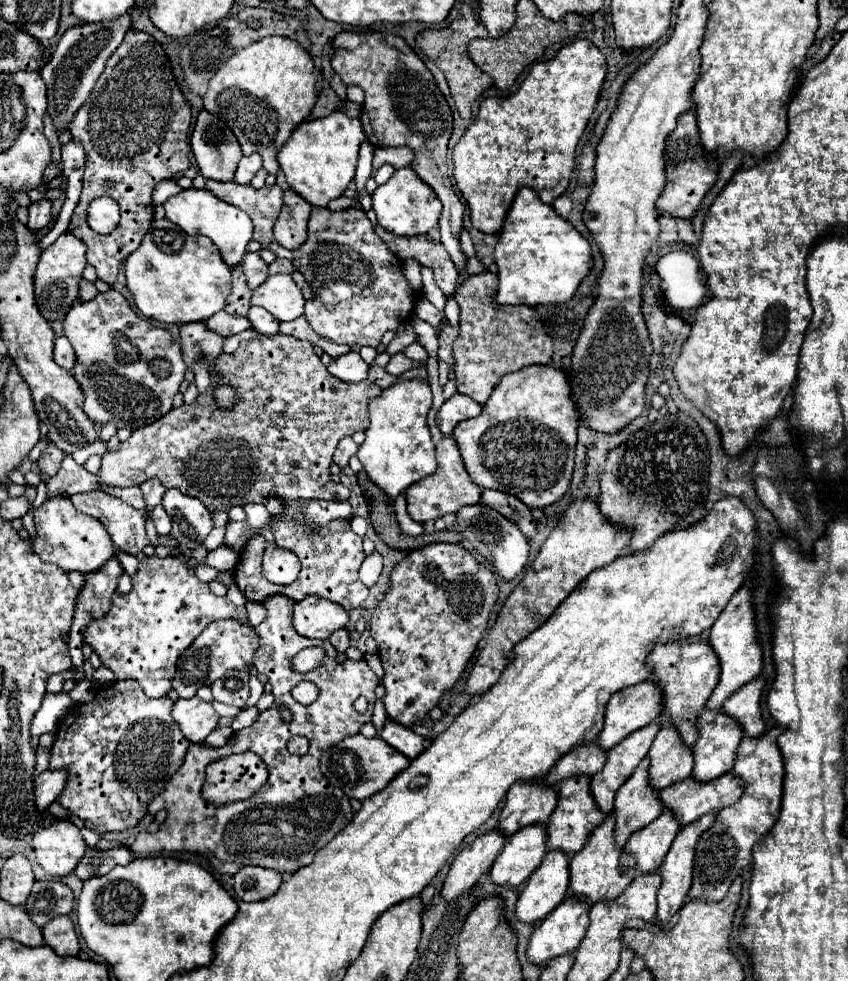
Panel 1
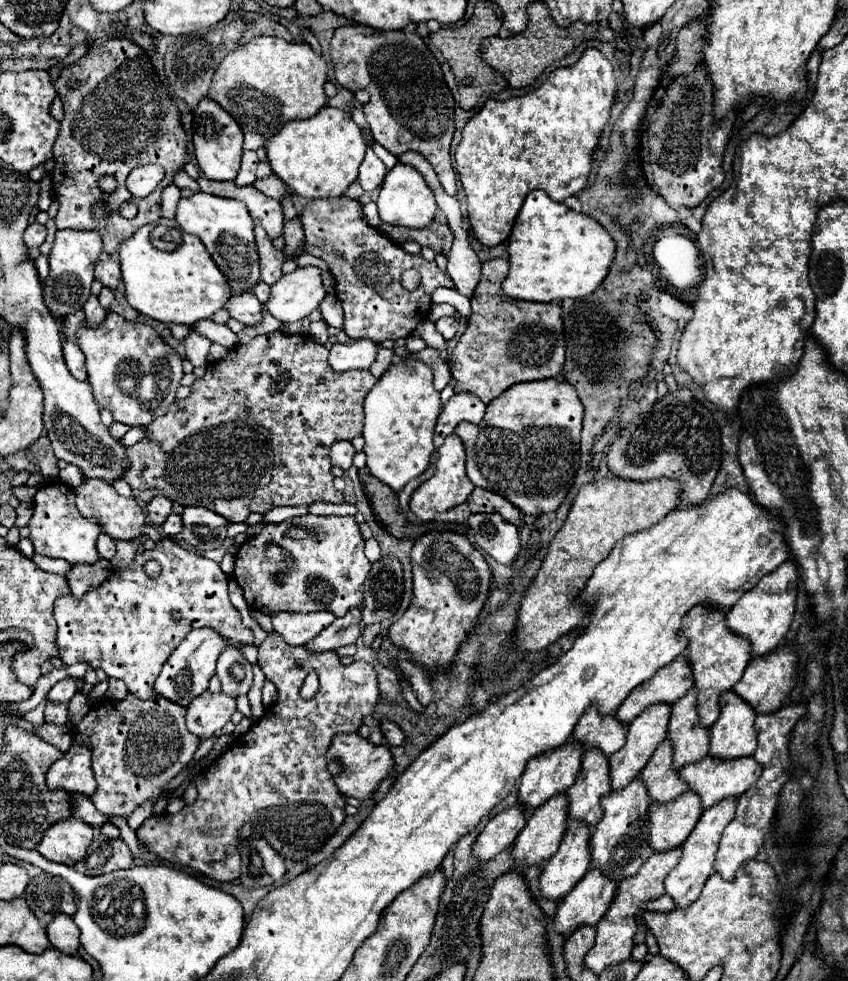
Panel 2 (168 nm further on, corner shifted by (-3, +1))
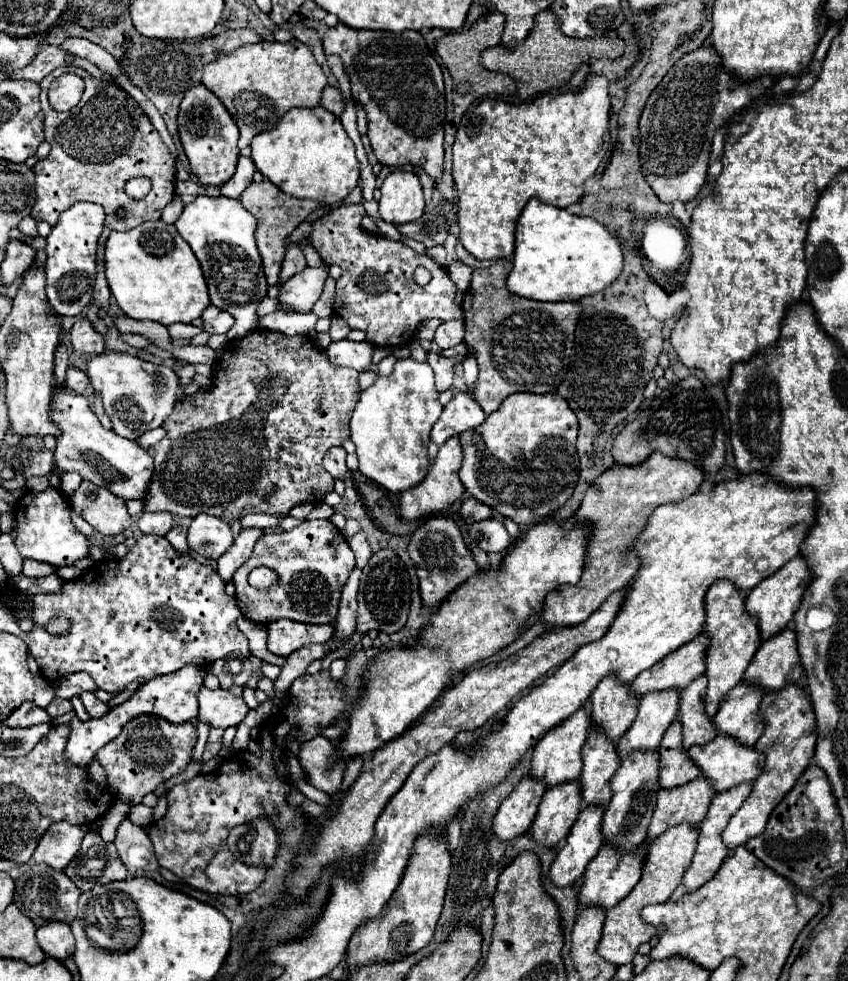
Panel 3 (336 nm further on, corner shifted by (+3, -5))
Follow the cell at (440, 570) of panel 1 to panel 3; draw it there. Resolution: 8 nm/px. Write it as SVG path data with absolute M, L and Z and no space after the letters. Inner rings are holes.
M433 515L429 517L411 537L409 543L409 555L417 565L417 575L419 575L419 587L421 587L421 599L423 605L429 609L437 609L447 593L455 591L461 583L465 583L467 577L475 575L479 571L471 551L465 547L463 537L459 527L455 525L453 519L445 515Z

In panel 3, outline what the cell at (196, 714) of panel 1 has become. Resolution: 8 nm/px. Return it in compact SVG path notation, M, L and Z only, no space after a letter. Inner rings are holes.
M203 687L197 697L199 697L199 719L207 721L211 727L221 729L235 727L249 713L249 707L243 701L243 697L237 697L225 689L211 691Z

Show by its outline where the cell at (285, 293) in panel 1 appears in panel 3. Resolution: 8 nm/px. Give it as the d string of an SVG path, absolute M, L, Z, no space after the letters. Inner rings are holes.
M323 263L319 267L305 267L285 285L281 285L279 305L289 305L289 307L297 309L297 313L309 313L313 303L319 299L327 277L329 277L327 263Z

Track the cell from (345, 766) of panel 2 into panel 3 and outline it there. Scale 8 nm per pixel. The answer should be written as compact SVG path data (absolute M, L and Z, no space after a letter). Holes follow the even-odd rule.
M315 735L309 741L301 743L297 755L303 771L309 777L309 783L329 795L333 795L339 789L345 771L345 763L335 763L331 769L327 769L327 765L331 765L333 755L335 755L335 745L323 735Z

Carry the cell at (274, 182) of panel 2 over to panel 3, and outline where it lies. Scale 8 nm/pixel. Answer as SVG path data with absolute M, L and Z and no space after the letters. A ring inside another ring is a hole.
M263 179L261 183L251 183L243 193L241 193L241 203L243 207L253 213L259 221L257 227L257 247L259 253L263 257L263 271L265 277L269 281L269 285L277 285L279 283L279 271L281 271L281 263L285 259L285 251L289 245L293 245L289 241L289 235L297 229L297 225L301 221L305 221L311 213L319 211L321 207L325 207L321 201L309 201L309 199L295 199L287 193L283 193L279 187L275 187L271 181Z

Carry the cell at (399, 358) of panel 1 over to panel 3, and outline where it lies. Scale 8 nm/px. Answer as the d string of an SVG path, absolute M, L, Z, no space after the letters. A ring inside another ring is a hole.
M429 351L427 353L427 363L433 367L435 371L435 387L437 391L447 391L453 383L453 367L457 363L461 363L465 357L463 355L457 355L457 357L443 357L435 351Z

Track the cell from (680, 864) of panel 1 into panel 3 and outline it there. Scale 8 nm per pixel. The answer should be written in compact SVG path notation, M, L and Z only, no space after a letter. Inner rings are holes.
M745 783L745 785L737 785L737 789L729 789L729 793L717 793L717 795L713 797L713 801L711 801L711 805L709 805L709 811L707 811L703 823L701 823L701 829L699 829L701 835L699 835L699 845L697 845L693 863L691 863L691 867L687 869L687 873L685 873L685 877L683 877L683 885L689 887L689 891L695 891L695 889L699 889L703 883L707 883L707 881L719 871L721 863L729 857L731 851L725 847L725 843L723 843L723 839L721 839L721 833L723 833L723 829L727 827L731 815L733 815L733 813L741 807L741 803L749 797L751 789L753 789L753 783Z

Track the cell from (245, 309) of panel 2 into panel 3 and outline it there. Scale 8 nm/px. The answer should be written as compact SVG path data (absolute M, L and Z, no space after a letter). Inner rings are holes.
M209 305L201 319L203 319L201 327L207 333L227 333L233 327L233 317L229 317L229 313L223 313L215 305Z

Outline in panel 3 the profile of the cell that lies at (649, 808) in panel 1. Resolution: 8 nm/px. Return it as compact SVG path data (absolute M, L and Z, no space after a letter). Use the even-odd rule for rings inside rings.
M675 717L675 721L669 725L669 729L663 735L661 741L661 787L671 789L677 785L685 785L687 781L693 781L699 773L699 767L689 761L691 757L681 745L681 719Z

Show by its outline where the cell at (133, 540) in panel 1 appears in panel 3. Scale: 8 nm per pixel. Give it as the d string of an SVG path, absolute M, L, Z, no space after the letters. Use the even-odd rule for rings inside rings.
M83 481L71 497L75 513L79 513L95 531L103 535L119 535L131 527L125 501L121 497Z

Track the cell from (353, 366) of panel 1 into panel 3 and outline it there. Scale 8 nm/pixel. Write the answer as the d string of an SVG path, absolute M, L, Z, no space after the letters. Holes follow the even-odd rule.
M349 339L335 341L327 347L327 357L333 365L351 367L355 371L365 371L371 363L373 347L369 343L355 343Z

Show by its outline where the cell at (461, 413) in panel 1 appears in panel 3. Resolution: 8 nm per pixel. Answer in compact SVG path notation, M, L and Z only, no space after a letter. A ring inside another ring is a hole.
M455 393L453 399L443 407L443 413L431 431L431 441L443 445L449 437L481 425L485 417L487 415L477 401L469 397L469 393Z

